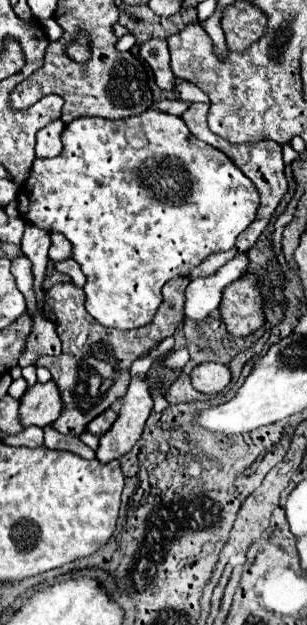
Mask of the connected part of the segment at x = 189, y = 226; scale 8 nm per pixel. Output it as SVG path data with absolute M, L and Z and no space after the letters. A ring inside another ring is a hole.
M146 110L140 116L128 118L124 120L104 120L104 118L78 118L72 124L68 124L62 132L62 142L64 142L64 150L62 154L58 154L56 158L36 158L34 166L30 170L30 176L26 178L26 182L22 184L22 192L18 194L18 212L20 218L36 228L42 228L46 232L60 232L64 234L70 244L72 244L72 258L80 264L84 276L86 276L86 310L90 316L94 316L102 326L108 328L118 328L118 330L134 330L140 326L146 326L160 302L162 302L162 286L176 278L176 276L188 276L204 258L208 258L212 252L220 252L220 250L230 250L238 238L240 232L244 232L252 220L256 218L256 210L260 206L260 196L252 184L250 178L246 178L242 174L242 170L238 166L234 166L234 162L220 150L212 148L210 144L198 140L184 124L182 118L172 116L172 114L164 114L158 110ZM126 128L134 128L140 136L146 138L146 146L144 148L132 148L126 140Z

